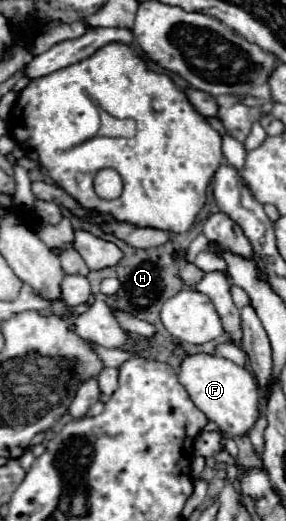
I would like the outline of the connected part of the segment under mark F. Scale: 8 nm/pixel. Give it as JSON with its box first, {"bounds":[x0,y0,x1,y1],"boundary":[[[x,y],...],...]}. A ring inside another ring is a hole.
{"bounds":[178,355,260,437],"boundary":[[[188,355],[180,363],[178,381],[190,393],[194,405],[230,437],[248,435],[260,417],[260,393],[254,377],[240,365],[218,355]]]}

